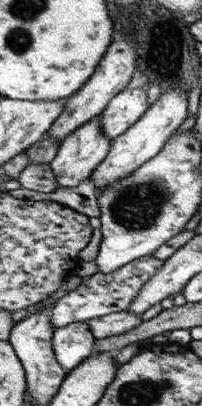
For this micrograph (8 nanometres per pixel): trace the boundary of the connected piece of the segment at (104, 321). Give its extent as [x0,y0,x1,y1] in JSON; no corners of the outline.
[85,311,142,340]

